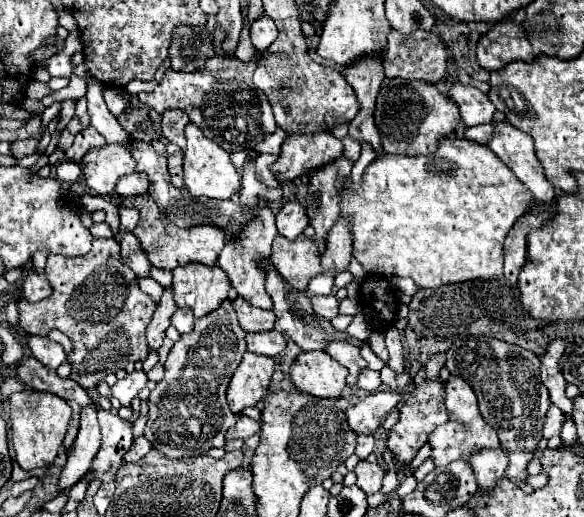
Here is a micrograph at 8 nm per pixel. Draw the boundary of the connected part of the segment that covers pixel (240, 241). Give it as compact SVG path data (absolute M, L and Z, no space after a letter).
M241 204L241 212L245 212L247 220L245 224L241 224L241 228L237 232L233 232L233 236L225 242L225 248L219 254L219 266L225 270L225 274L229 276L235 292L251 302L257 308L265 308L271 310L273 302L265 290L265 268L261 268L261 264L265 264L265 260L271 256L271 242L277 236L277 228L275 228L275 214L273 212L261 212L261 220L253 220L253 212L249 212L249 208L245 208Z

